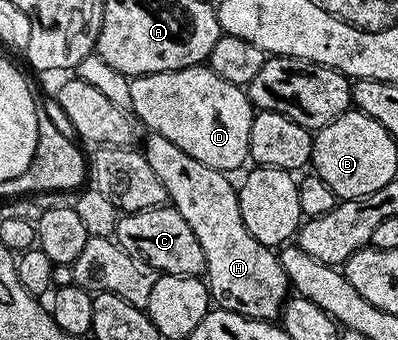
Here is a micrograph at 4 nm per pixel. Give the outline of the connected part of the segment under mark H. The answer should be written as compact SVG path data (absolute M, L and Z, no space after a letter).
M155 134L147 138L149 140L142 145L146 162L150 162L150 167L153 168L154 174L158 174L162 186L166 186L171 207L176 208L178 214L186 218L186 222L190 222L190 230L194 230L194 238L198 238L200 243L211 299L227 312L237 312L243 316L249 316L252 320L275 321L284 311L285 301L290 295L290 285L280 265L279 255L273 249L267 248L265 244L259 244L250 234L250 230L246 230L242 222L237 185L231 184L228 181L231 179L225 173L214 170L198 162L198 158L190 158L190 154L178 150L174 142Z

